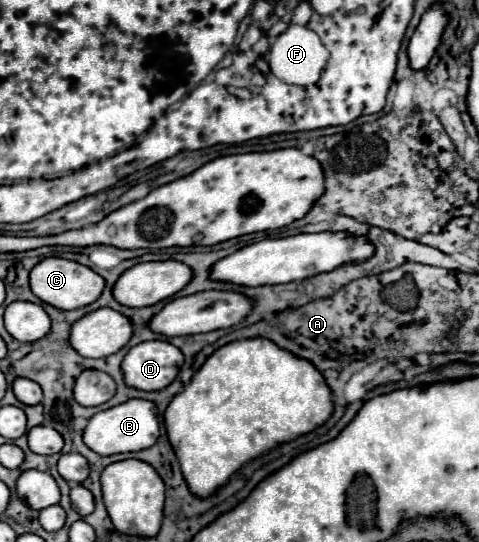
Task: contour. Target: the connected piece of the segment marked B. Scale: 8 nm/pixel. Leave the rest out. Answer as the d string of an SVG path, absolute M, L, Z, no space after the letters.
M126 400L114 408L94 414L84 428L84 444L100 456L110 456L118 452L138 452L150 448L160 436L158 408L150 400Z

